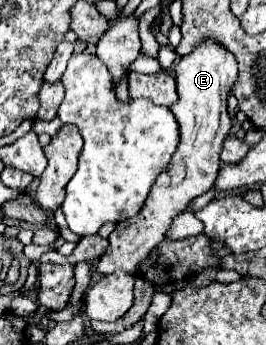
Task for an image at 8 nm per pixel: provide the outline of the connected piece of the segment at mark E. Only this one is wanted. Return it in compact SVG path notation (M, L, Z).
M205 40L199 50L179 60L177 68L177 96L179 100L171 106L181 130L181 142L173 154L169 166L159 174L151 186L151 194L145 200L143 210L125 222L119 222L109 236L109 248L99 258L95 270L99 274L111 274L115 270L125 270L135 274L139 262L143 262L149 252L165 238L175 216L179 216L193 198L207 192L217 178L221 168L221 146L229 134L231 118L227 114L227 92L237 78L237 62L231 54L213 40Z

